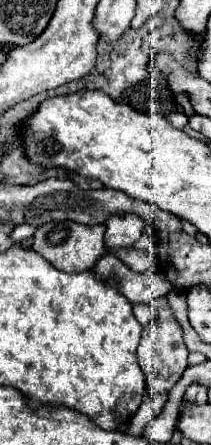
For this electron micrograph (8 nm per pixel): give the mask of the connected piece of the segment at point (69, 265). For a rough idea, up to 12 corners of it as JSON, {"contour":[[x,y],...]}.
{"contour":[[46,223],[32,249],[64,273],[104,255],[104,225]]}

